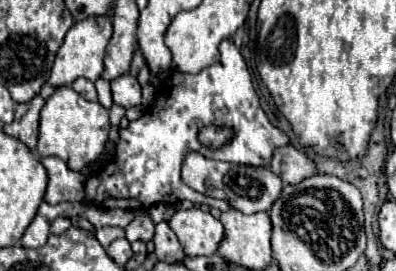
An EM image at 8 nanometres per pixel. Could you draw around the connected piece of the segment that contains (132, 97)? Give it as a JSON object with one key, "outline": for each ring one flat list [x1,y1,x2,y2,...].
{"outline":[[131,74,115,78,111,82,111,92,113,92,113,102,123,108,133,108,141,104,141,84]]}

